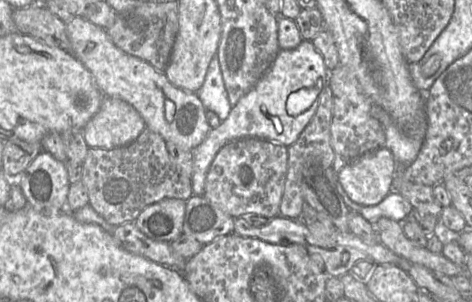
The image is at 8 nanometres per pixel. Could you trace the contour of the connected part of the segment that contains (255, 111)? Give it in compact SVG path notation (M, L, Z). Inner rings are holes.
M302 40L294 49L278 52L262 78L231 108L228 117L218 127L211 128L206 138L192 150L194 195L203 196L205 180L218 151L227 143L242 138L259 138L292 145L311 121L319 105L320 96L327 86L329 70L323 57L311 40Z

